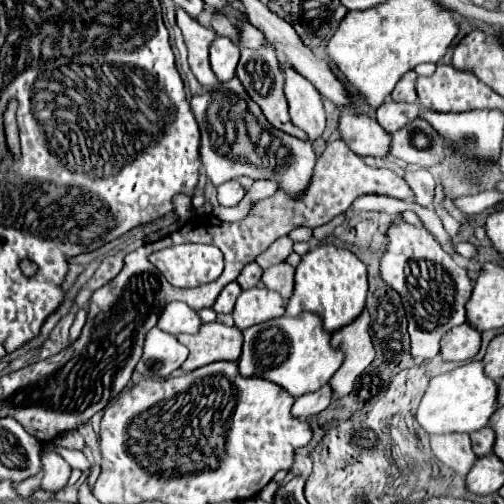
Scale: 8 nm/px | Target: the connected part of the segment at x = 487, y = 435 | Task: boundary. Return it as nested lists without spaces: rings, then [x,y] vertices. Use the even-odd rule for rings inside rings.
[[[485,426],[485,428],[477,430],[477,432],[471,432],[469,436],[473,440],[473,452],[475,452],[477,458],[481,458],[481,456],[485,456],[485,454],[489,454],[493,450],[495,432],[489,426]]]

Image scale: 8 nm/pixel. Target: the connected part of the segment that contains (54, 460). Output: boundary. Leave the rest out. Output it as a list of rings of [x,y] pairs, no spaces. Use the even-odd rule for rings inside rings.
[[[43,452],[41,454],[41,464],[43,464],[43,480],[41,488],[45,492],[59,492],[67,486],[69,476],[71,476],[71,466],[57,454],[53,452]]]

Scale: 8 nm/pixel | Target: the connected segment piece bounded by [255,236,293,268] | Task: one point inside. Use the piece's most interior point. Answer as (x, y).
(278, 251)

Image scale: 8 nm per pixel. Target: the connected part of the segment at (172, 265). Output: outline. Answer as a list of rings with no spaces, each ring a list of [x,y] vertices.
[[[181,244],[151,254],[157,270],[179,288],[213,282],[223,272],[221,250],[214,245]]]

